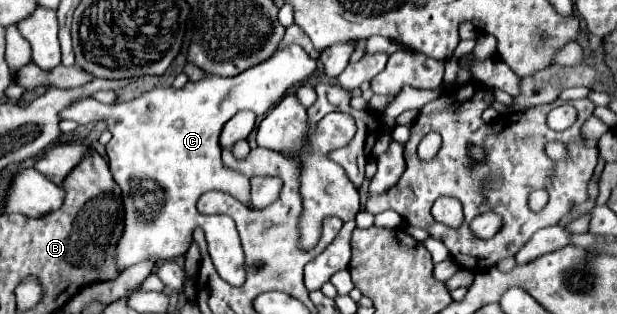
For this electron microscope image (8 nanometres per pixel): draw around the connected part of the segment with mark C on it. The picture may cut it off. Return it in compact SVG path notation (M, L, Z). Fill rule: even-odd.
M289 45L285 49L279 49L273 59L267 59L265 63L259 63L257 67L251 67L235 77L217 77L217 75L205 75L199 81L187 81L185 87L173 89L173 87L157 87L133 101L127 103L115 103L115 105L103 105L93 99L83 99L73 103L73 107L65 107L59 117L61 119L77 119L77 109L81 119L105 119L107 129L111 131L111 141L107 143L107 159L109 169L113 175L113 181L121 187L121 201L123 201L123 233L117 241L117 255L115 265L119 271L125 271L137 263L143 261L163 261L163 259L177 259L183 257L193 243L193 231L201 227L205 231L207 243L209 243L209 255L217 263L217 273L221 279L225 279L229 285L241 285L245 281L245 255L241 251L239 235L235 229L233 219L227 215L203 215L197 211L197 199L205 191L223 191L229 195L235 195L241 203L249 203L249 179L245 175L229 171L221 163L221 145L219 135L223 125L239 111L249 109L257 117L265 115L283 95L289 87L305 81L315 73L317 61L307 55L307 51L299 45Z

